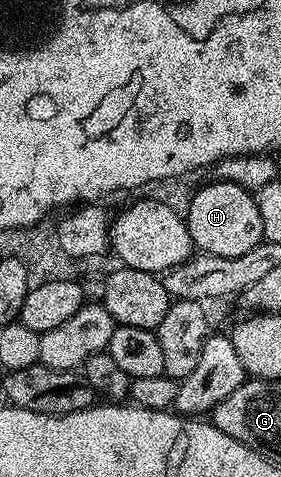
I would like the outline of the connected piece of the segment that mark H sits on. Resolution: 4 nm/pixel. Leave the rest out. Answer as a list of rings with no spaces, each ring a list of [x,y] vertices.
[[[210,181],[205,184],[195,191],[190,206],[184,209],[184,220],[194,249],[200,253],[224,255],[225,257],[235,257],[252,251],[252,247],[256,247],[264,239],[264,223],[260,223],[260,211],[255,194],[236,183],[227,181]]]

